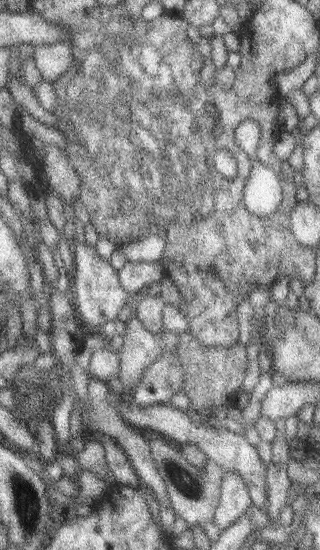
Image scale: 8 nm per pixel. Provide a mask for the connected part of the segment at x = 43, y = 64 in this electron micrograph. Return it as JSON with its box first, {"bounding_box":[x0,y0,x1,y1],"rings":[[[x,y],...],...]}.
{"bounding_box":[31,42,73,83],"rings":[[[55,42],[55,44],[33,45],[31,58],[43,80],[51,83],[66,72],[72,64],[73,55],[67,42]]]}

